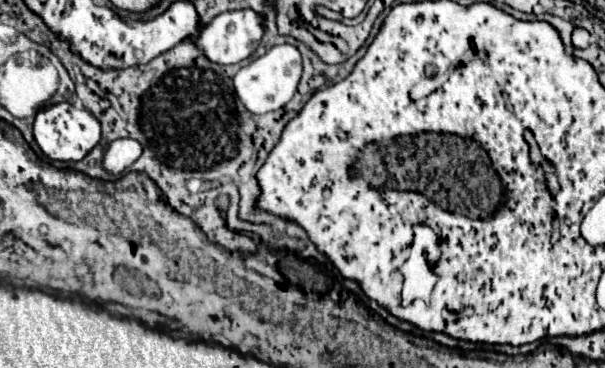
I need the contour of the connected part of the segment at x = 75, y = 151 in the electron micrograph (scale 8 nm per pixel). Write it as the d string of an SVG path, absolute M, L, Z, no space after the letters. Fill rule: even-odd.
M68 102L54 104L36 114L34 140L40 150L52 160L82 160L100 140L100 122L84 108L74 108Z

